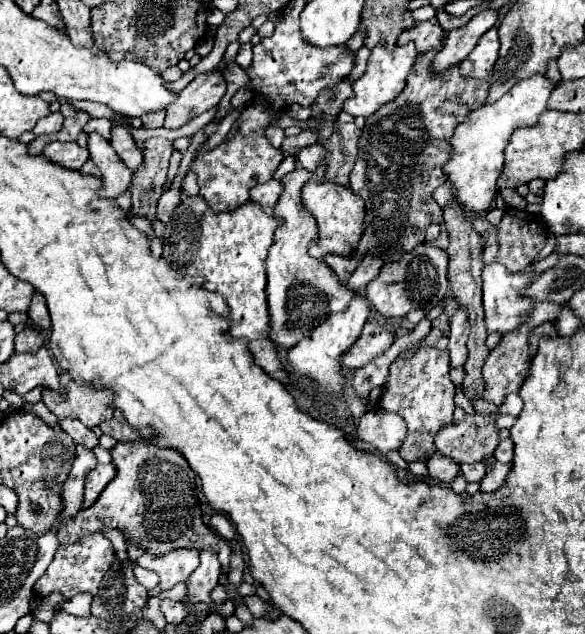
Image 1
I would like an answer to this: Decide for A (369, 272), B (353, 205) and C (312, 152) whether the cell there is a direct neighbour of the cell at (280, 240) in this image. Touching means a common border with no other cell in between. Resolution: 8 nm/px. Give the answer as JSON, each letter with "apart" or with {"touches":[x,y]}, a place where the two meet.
{"A":{"touches":[350,289]},"B":{"touches":[312,217]},"C":{"touches":[307,169]}}

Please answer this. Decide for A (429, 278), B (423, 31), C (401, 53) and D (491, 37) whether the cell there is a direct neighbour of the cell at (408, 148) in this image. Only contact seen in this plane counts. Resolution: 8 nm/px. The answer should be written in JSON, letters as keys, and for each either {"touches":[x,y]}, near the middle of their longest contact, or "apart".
{"A":{"touches":[409,251]},"B":{"touches":[428,50]},"C":{"touches":[399,93]},"D":{"touches":[468,76]}}

